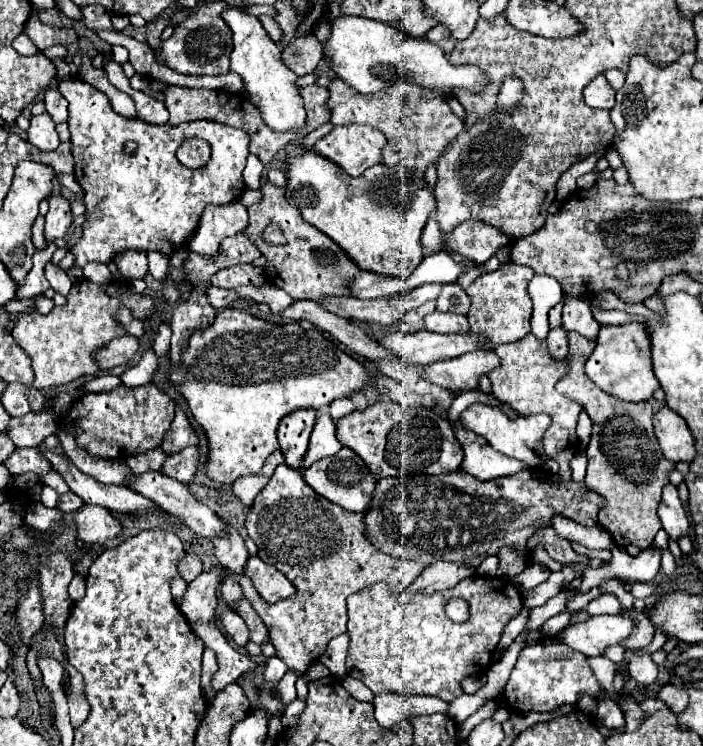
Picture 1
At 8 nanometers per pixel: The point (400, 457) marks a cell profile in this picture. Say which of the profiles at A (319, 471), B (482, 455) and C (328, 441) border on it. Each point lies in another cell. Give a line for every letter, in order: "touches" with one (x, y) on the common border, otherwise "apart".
A: touches (361, 459)
B: touches (460, 444)
C: touches (336, 434)

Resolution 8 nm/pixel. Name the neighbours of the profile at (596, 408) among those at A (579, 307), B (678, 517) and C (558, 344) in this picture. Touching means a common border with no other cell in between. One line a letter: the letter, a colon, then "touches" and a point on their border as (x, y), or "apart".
A: touches (582, 335)
B: touches (658, 505)
C: touches (567, 344)

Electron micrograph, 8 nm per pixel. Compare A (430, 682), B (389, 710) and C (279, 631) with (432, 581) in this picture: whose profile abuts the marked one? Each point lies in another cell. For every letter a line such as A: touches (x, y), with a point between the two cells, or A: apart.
A: touches (441, 590)
B: apart
C: touches (409, 585)

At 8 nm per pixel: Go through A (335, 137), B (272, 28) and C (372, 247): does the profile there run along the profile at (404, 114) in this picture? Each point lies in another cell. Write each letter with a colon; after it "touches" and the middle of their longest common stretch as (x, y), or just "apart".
A: touches (383, 135)
B: apart
C: touches (413, 174)

